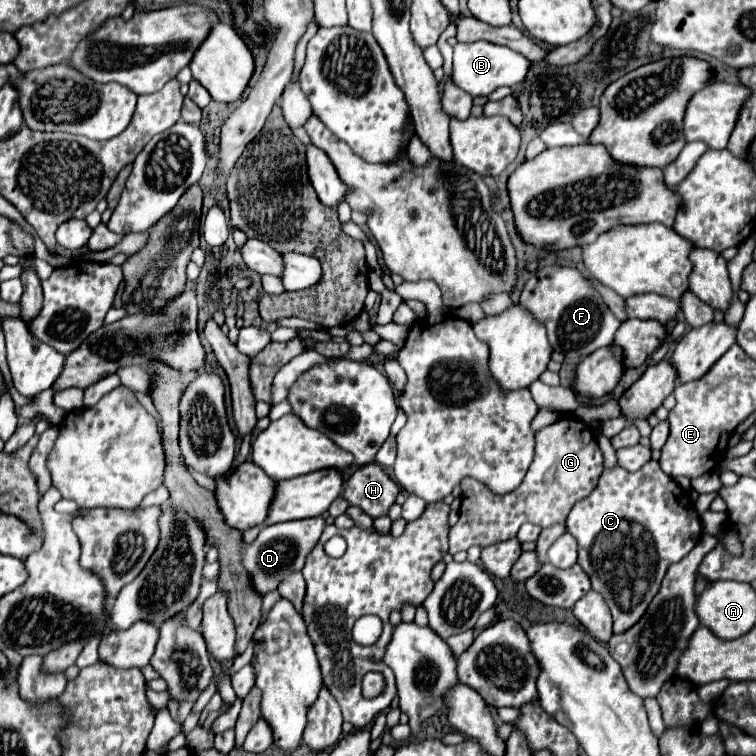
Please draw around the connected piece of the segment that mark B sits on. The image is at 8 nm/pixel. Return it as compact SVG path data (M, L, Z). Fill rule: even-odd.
M457 42L453 50L453 80L471 96L489 96L499 86L517 86L519 80L523 80L531 68L531 62L519 52L491 42Z

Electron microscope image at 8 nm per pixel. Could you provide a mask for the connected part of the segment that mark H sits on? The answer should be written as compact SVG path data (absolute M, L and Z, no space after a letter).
M371 462L355 470L345 482L343 498L349 506L359 506L375 520L389 514L389 508L395 504L399 492L401 488L395 480L377 462Z

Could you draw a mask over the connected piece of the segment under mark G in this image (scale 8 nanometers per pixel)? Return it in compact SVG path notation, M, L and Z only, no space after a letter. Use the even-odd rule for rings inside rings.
M563 414L557 422L541 428L535 436L535 458L519 488L505 496L493 494L473 478L461 480L463 500L459 520L449 528L449 554L465 552L471 546L489 546L515 538L521 524L531 522L541 528L565 524L571 506L585 498L603 470L603 452L593 430L573 414Z

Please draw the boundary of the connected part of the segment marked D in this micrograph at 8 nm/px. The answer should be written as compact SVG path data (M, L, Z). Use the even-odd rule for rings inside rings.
M321 516L281 522L281 524L273 524L273 526L263 526L257 540L253 544L249 544L243 552L243 564L245 564L245 570L249 570L249 574L253 578L255 590L259 594L275 590L277 584L287 574L299 572L305 564L305 556L317 544L323 528L325 528L325 520Z

